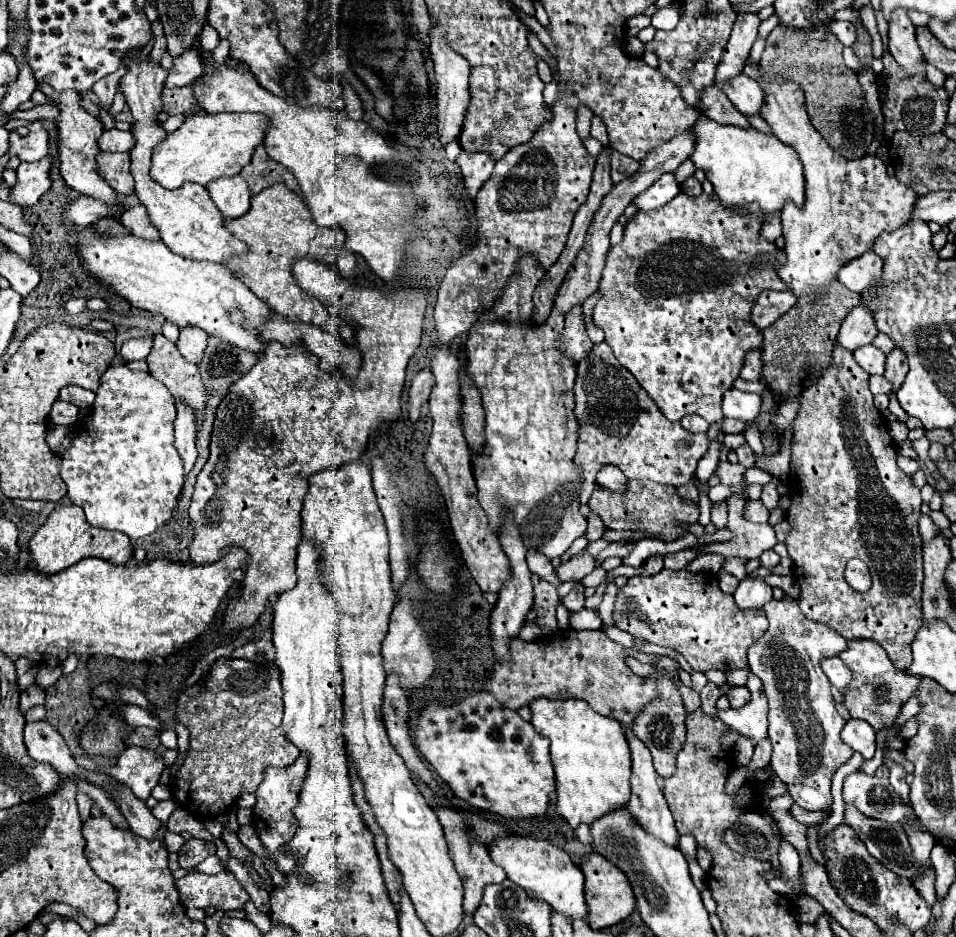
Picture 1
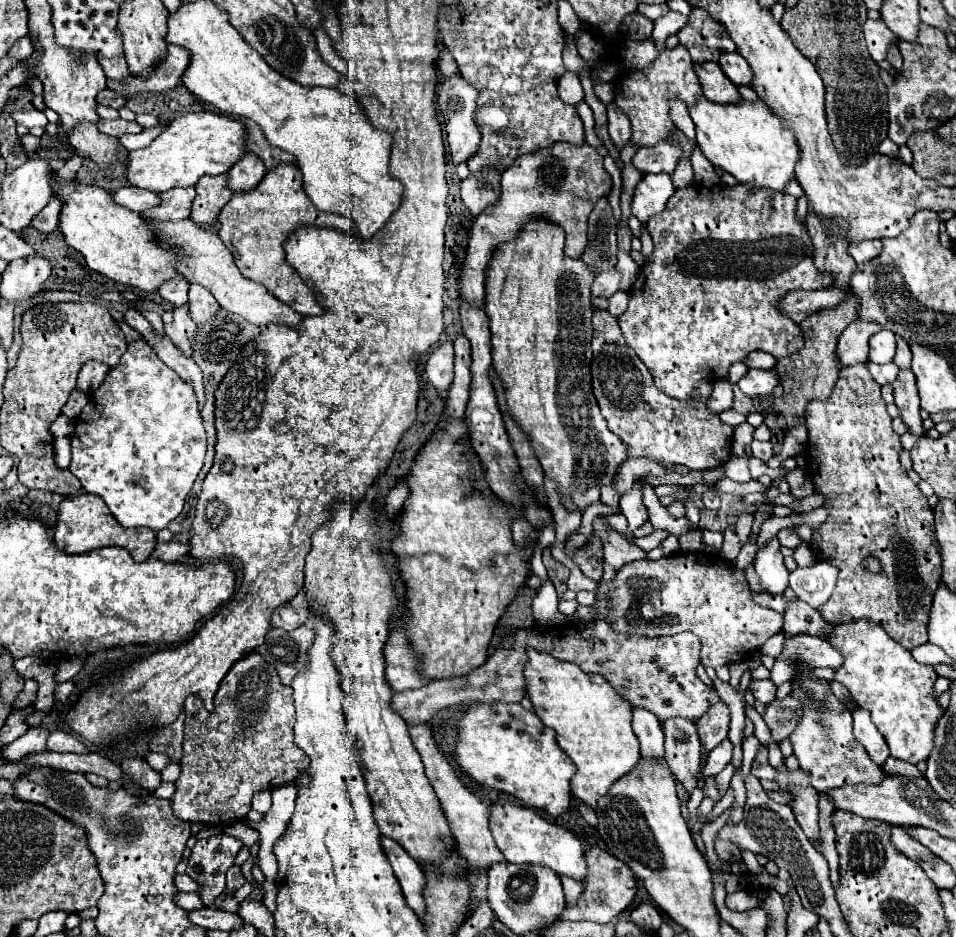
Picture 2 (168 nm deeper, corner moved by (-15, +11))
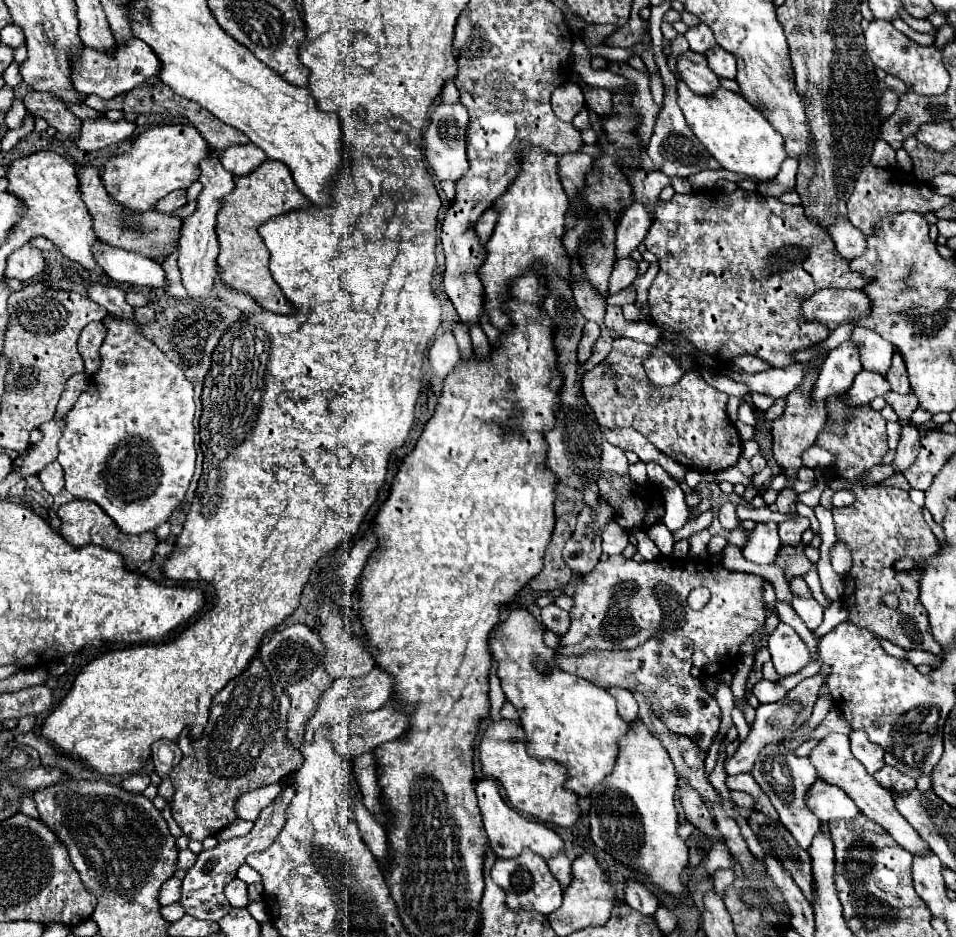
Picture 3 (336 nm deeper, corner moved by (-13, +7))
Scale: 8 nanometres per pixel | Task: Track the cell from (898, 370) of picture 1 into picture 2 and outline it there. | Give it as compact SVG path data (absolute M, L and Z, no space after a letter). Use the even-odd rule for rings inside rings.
M901 369L891 387L893 387L895 405L899 409L899 417L907 425L909 433L923 435L925 429L919 417L919 395L917 395L917 385L915 385L915 375L911 373L911 369Z

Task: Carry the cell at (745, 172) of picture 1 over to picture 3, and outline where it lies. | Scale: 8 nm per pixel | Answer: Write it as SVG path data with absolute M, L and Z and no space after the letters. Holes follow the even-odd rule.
M679 81L677 85L679 107L687 119L687 125L723 169L757 181L771 181L779 173L781 163L787 157L783 137L739 93L721 89L721 93L715 93L713 97L701 97L695 95L685 83Z

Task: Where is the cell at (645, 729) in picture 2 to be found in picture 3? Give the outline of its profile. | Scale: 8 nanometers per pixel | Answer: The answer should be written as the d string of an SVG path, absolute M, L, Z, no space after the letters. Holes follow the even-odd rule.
M611 687L609 693L615 697L617 711L619 711L619 715L621 715L621 719L625 723L639 721L639 705L637 705L637 701L635 701L635 697L633 697L631 691L621 689L621 687Z

